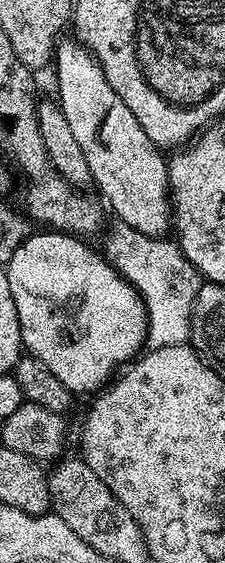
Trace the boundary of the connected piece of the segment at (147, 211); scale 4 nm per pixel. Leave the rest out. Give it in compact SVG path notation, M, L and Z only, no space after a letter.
M75 39L61 40L54 54L54 69L55 65L57 93L55 96L62 107L62 115L66 115L66 120L74 130L78 147L82 147L82 155L86 155L86 167L90 167L92 185L100 188L99 196L106 202L107 208L111 212L113 209L116 212L115 216L130 227L134 227L134 231L142 231L142 235L151 237L164 237L174 221L165 154L152 142L150 135L146 135L138 119L134 119L134 111L130 111L130 107L126 107L126 103L118 99L118 91L110 87L102 67L85 45Z

